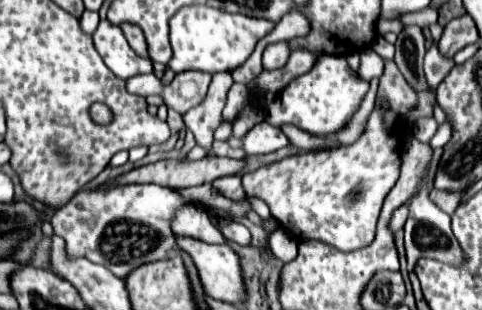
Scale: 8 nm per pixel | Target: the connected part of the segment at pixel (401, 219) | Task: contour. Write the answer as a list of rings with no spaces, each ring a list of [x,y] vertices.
[[[402,205],[402,207],[398,207],[398,209],[394,211],[392,221],[390,221],[390,229],[392,229],[394,233],[400,231],[400,229],[404,227],[404,223],[406,223],[406,215],[408,215],[408,207],[406,207],[406,205]]]

